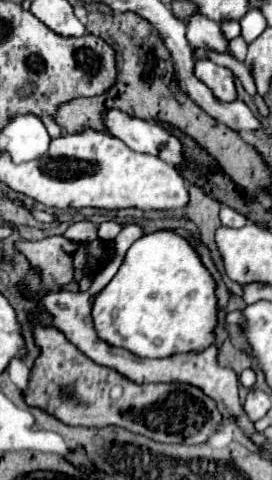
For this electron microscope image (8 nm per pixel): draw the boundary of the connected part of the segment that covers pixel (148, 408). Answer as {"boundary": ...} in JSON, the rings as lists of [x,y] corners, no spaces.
{"boundary":[[[42,305],[38,311],[30,311],[30,323],[34,343],[40,347],[40,355],[30,369],[28,387],[22,391],[22,397],[30,407],[40,407],[66,425],[116,425],[160,443],[204,443],[206,437],[220,427],[222,415],[202,389],[188,383],[136,385],[118,371],[94,363],[52,325],[52,317]]]}

